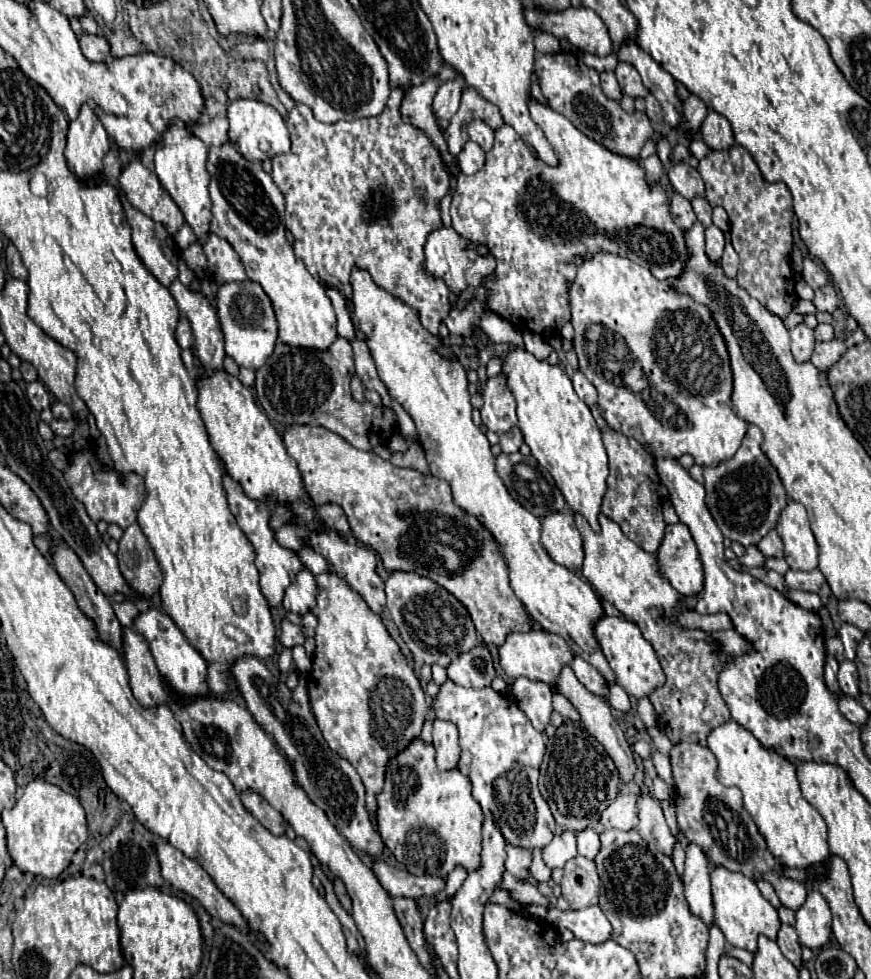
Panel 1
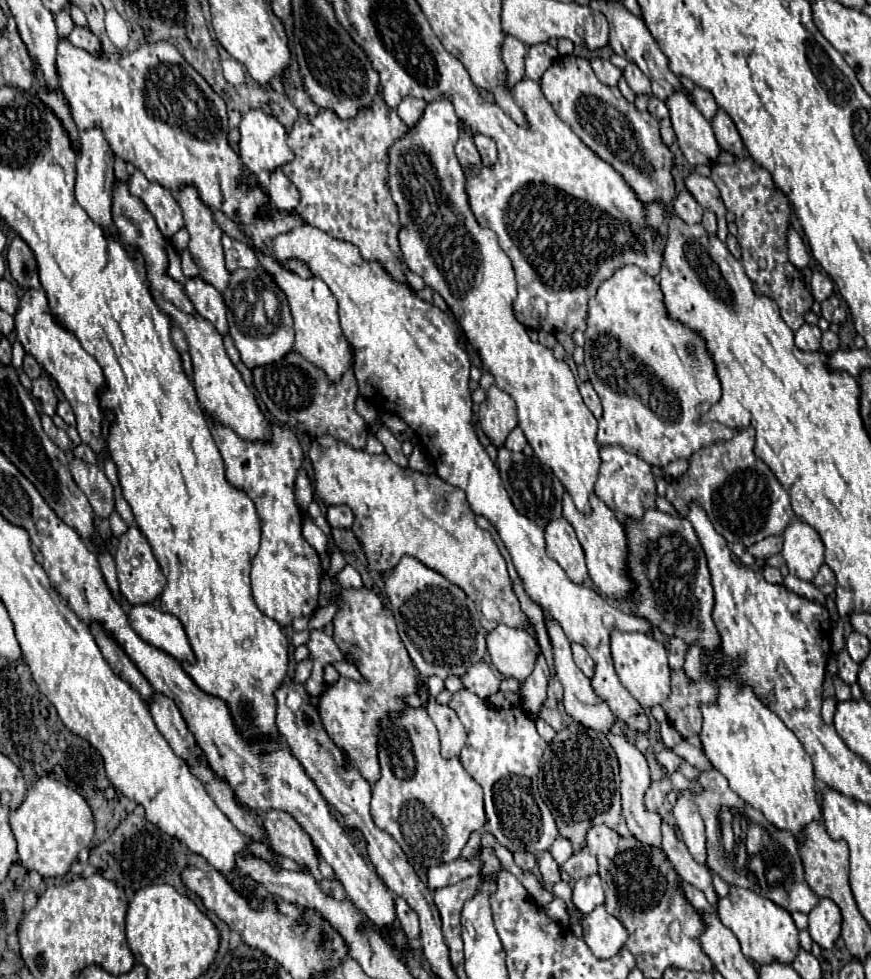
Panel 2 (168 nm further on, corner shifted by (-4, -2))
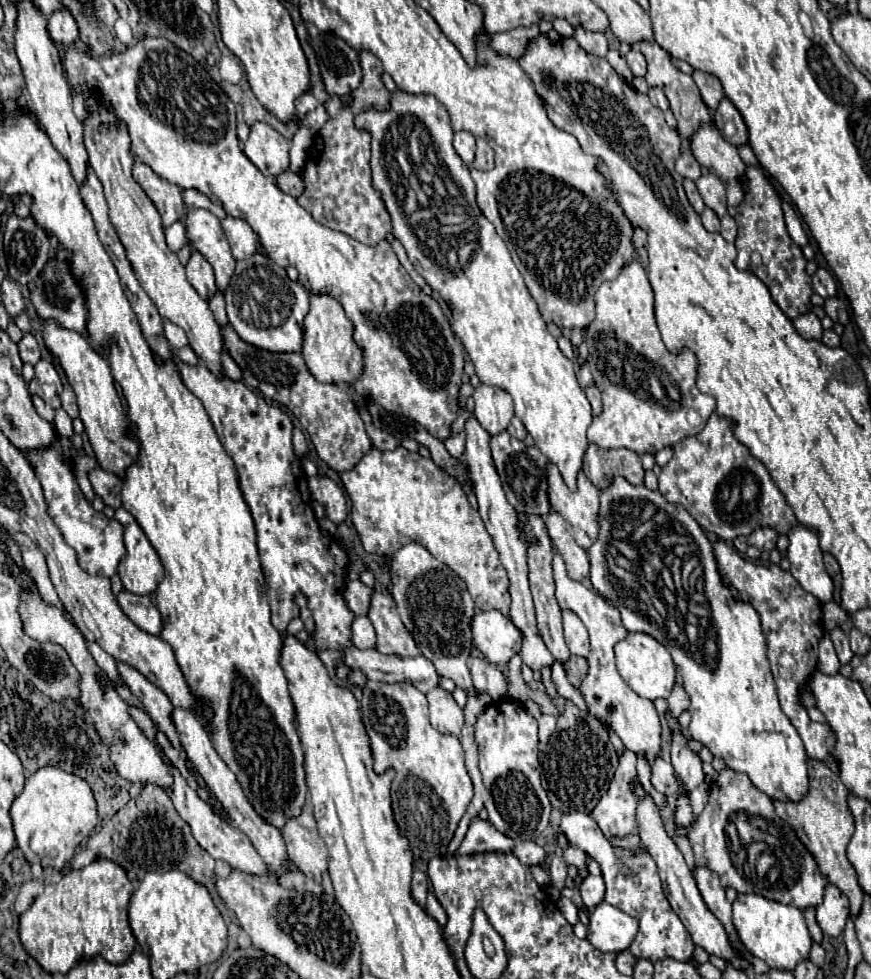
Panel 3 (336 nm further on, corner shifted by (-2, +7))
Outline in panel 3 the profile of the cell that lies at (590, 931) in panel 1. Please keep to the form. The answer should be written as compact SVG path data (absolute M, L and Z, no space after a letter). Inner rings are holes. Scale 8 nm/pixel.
M601 901L589 915L587 939L599 951L625 951L635 939L639 925L621 909Z

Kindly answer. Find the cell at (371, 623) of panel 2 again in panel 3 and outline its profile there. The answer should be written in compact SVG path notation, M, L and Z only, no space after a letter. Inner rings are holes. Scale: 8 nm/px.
M373 593L369 613L367 613L371 625L377 633L377 645L375 649L385 655L399 655L399 657L417 657L421 655L411 633L403 627L393 597Z

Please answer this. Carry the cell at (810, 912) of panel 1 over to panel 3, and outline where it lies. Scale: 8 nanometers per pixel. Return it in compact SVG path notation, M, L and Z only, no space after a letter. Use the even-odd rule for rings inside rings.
M827 885L823 903L817 905L815 911L823 935L837 937L845 929L845 921L849 917L849 899L835 885Z

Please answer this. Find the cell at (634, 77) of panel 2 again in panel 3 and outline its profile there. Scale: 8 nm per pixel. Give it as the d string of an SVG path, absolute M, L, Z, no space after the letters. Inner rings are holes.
M633 49L627 53L627 65L629 65L629 69L633 71L635 77L643 77L645 71L647 71L645 57L639 51L633 51Z

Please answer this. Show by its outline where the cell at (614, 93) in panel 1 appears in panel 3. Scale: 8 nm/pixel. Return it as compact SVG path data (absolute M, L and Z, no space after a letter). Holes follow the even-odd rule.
M575 29L575 39L587 53L591 53L595 57L607 55L607 39L603 33L591 33L591 31L583 31L583 29Z

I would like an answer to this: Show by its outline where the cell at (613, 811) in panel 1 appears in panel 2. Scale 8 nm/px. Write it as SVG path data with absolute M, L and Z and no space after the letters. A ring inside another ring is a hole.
M663 776L661 780L651 782L651 788L645 794L645 806L647 806L647 810L659 810L671 790L673 790L673 786L671 786L669 776Z

